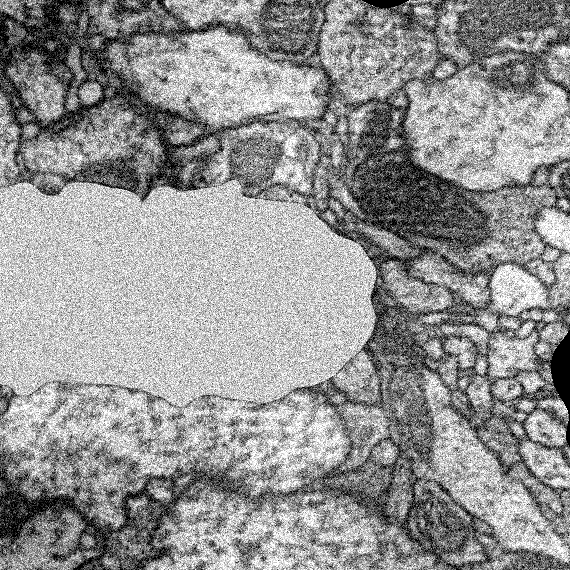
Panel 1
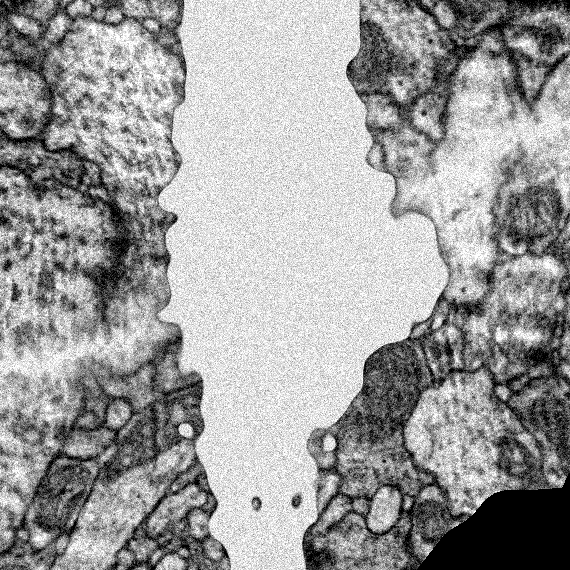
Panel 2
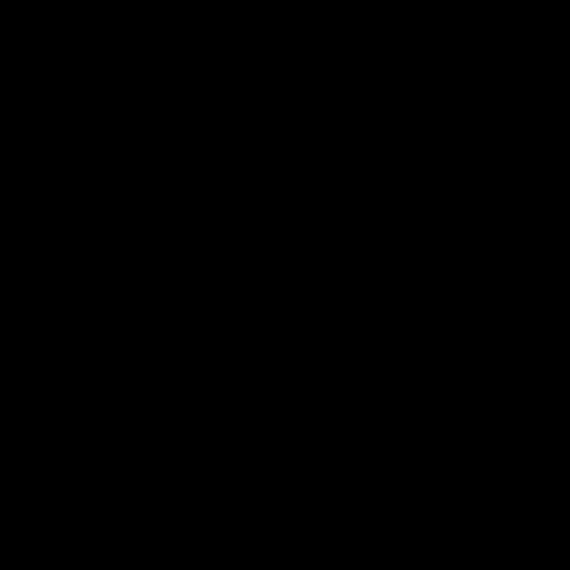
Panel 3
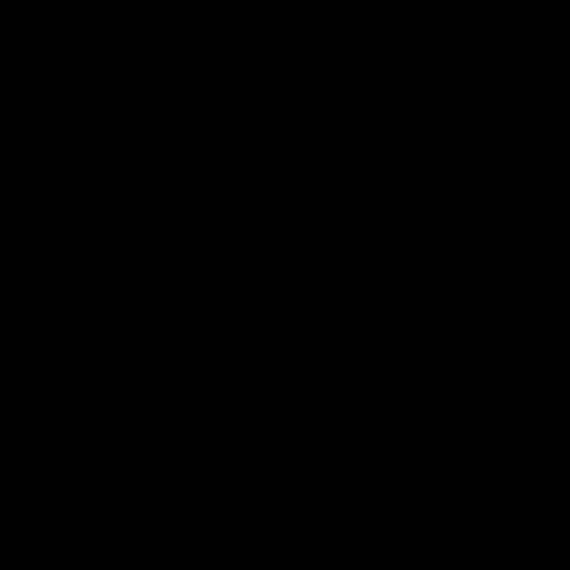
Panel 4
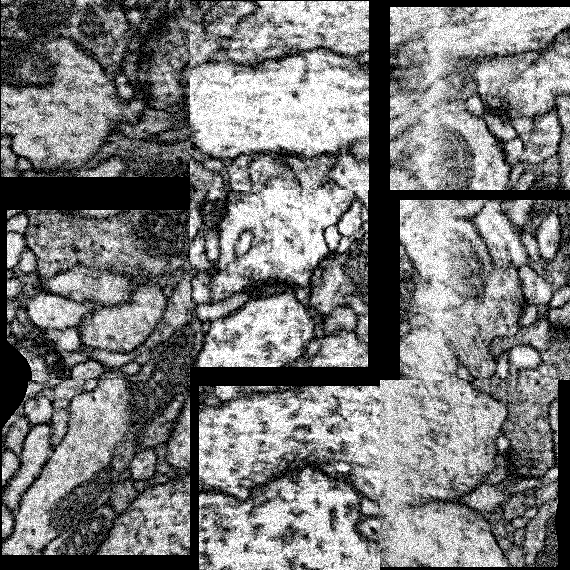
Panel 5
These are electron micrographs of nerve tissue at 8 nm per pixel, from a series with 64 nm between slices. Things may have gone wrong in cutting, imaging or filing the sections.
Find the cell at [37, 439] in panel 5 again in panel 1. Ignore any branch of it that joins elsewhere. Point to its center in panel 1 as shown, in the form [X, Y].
[479, 397]

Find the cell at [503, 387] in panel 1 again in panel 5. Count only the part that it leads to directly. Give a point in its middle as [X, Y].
[40, 410]

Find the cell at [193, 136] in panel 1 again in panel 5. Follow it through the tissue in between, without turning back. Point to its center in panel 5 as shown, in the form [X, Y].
[403, 147]

